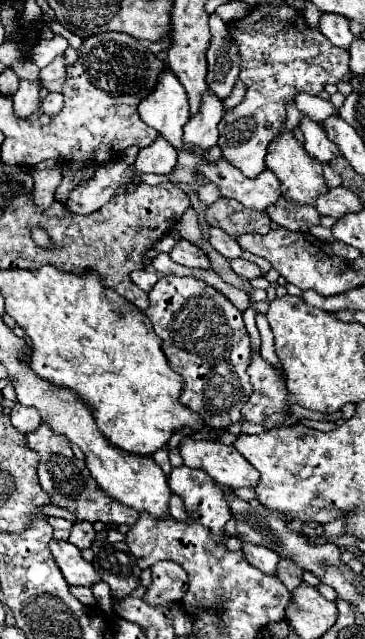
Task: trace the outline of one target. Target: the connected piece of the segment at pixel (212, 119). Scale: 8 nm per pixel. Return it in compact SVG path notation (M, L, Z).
M207 90L201 100L199 112L183 128L185 144L195 144L201 150L209 150L213 144L217 144L219 138L217 124L221 122L221 118L223 118L221 100L217 100L217 96L211 90Z

